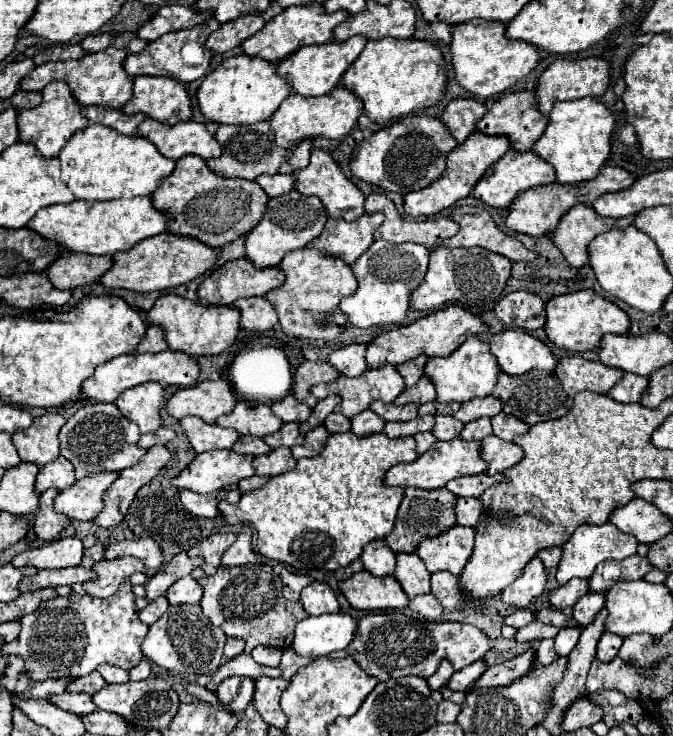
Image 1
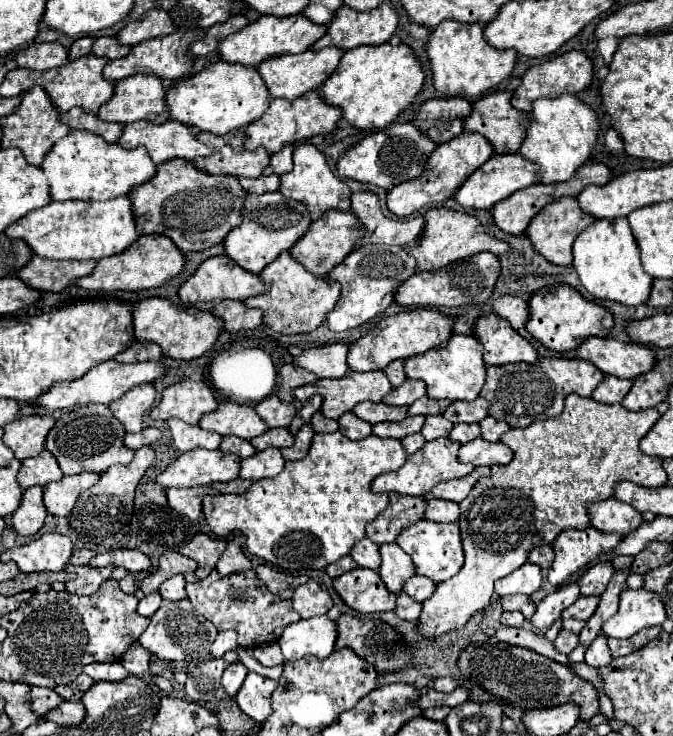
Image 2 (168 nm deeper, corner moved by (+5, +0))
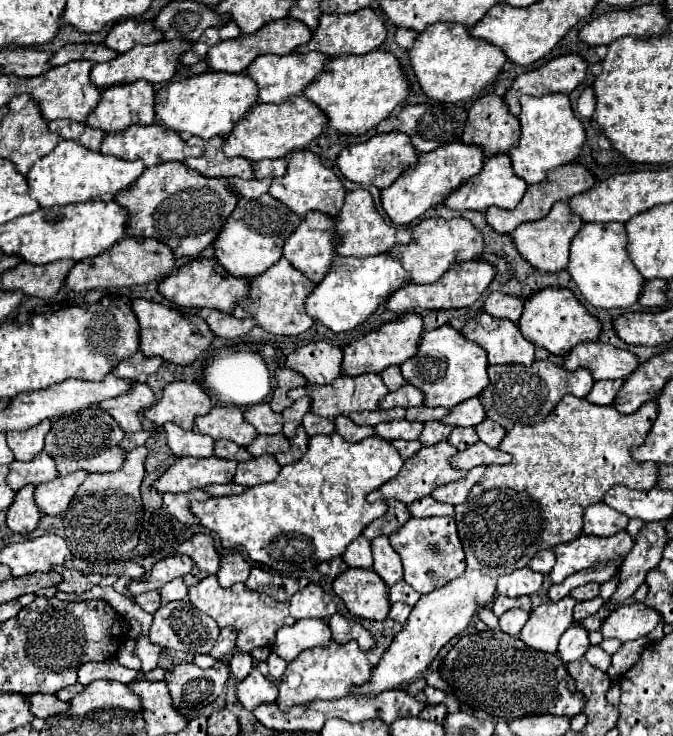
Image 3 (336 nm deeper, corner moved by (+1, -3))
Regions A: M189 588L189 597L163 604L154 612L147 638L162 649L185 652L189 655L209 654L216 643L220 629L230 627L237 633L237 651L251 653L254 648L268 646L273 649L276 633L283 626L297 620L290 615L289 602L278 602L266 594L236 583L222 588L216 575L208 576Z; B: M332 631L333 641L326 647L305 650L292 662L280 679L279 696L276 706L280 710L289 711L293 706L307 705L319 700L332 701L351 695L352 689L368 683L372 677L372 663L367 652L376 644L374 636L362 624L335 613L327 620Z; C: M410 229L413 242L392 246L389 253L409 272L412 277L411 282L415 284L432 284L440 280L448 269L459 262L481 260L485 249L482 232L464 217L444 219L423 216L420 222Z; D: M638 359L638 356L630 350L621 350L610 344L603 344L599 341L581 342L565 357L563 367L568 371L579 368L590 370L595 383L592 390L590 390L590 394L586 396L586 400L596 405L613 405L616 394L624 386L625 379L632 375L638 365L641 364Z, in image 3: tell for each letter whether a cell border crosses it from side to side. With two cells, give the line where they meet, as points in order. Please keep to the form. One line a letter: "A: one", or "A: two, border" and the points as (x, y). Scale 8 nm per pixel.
A: two, border (188, 597), (201, 612), (209, 615), (220, 628)
B: two, border (333, 641), (345, 643), (353, 640), (366, 653)
C: one
D: two, border (624, 380), (598, 379), (595, 381)

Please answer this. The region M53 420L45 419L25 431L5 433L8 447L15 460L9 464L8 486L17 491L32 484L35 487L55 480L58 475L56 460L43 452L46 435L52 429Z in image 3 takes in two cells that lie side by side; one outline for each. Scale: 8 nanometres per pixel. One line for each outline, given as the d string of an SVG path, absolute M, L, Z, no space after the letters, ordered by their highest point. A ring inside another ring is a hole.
M45 419L25 431L5 433L8 447L18 461L30 461L43 451L46 435L52 429L53 420Z
M42 451L33 460L18 461L15 459L12 464L9 464L7 481L8 486L17 491L27 484L36 487L39 484L55 480L56 477L59 477L56 460Z

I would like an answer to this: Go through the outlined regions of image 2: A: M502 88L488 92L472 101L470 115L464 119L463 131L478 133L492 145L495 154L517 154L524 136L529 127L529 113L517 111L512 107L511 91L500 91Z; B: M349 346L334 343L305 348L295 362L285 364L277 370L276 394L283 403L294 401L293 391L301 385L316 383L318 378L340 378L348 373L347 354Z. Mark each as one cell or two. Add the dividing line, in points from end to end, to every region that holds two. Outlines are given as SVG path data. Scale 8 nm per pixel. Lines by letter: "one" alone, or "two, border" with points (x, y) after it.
A: one
B: two, border (294, 363), (307, 370), (319, 377)

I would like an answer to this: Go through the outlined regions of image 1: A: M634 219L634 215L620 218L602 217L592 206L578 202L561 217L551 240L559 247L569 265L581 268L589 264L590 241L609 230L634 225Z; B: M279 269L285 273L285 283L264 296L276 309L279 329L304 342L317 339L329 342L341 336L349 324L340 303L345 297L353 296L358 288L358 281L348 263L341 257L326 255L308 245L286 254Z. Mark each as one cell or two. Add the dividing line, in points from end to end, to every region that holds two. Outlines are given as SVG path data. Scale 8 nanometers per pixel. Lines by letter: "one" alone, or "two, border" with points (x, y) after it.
A: one
B: one

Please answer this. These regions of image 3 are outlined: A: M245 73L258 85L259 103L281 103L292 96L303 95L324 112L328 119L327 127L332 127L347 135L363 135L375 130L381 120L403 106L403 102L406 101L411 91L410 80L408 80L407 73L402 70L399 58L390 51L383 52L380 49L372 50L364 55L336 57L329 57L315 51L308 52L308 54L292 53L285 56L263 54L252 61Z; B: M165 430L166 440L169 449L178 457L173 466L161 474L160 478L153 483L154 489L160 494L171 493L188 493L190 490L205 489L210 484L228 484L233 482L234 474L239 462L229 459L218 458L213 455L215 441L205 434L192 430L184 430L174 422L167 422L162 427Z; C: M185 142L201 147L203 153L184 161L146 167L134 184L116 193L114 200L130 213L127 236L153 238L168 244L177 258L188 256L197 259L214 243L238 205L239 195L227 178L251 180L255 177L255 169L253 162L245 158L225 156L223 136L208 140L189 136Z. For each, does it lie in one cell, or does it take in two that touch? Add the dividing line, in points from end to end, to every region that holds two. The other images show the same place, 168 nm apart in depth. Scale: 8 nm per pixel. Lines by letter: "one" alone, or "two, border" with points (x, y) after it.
A: two, border (331, 57), (325, 64), (324, 69), (303, 90), (303, 94)
B: two, border (212, 455), (204, 457), (186, 455), (178, 458)
C: two, border (182, 161), (204, 176), (226, 179)

